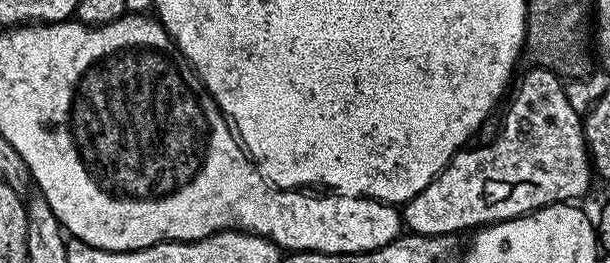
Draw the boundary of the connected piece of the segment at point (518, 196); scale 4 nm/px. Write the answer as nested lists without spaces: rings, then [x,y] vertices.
[[[531,67],[531,70],[523,77],[523,82],[519,85],[519,90],[515,93],[515,98],[511,101],[511,106],[507,109],[507,118],[501,121],[501,132],[496,136],[492,145],[484,145],[482,147],[464,147],[459,152],[454,153],[451,162],[439,172],[436,177],[429,183],[429,187],[425,187],[425,191],[421,191],[417,195],[413,195],[413,199],[409,199],[402,206],[401,221],[404,226],[407,225],[412,234],[421,237],[446,237],[448,235],[462,234],[462,229],[478,230],[485,225],[496,225],[498,221],[508,221],[514,217],[523,217],[526,213],[531,213],[535,209],[540,209],[546,205],[558,205],[560,203],[571,203],[575,197],[583,197],[591,189],[591,177],[593,178],[593,166],[587,151],[587,136],[583,134],[584,118],[577,112],[573,111],[572,105],[569,104],[567,91],[564,82],[556,75],[550,73],[548,69],[540,69]]]

